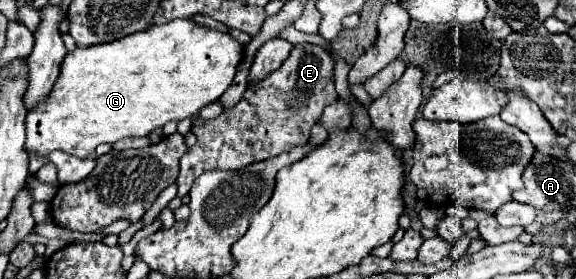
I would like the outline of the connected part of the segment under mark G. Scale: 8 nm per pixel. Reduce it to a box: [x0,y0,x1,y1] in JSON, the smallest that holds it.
[26,19,242,159]

